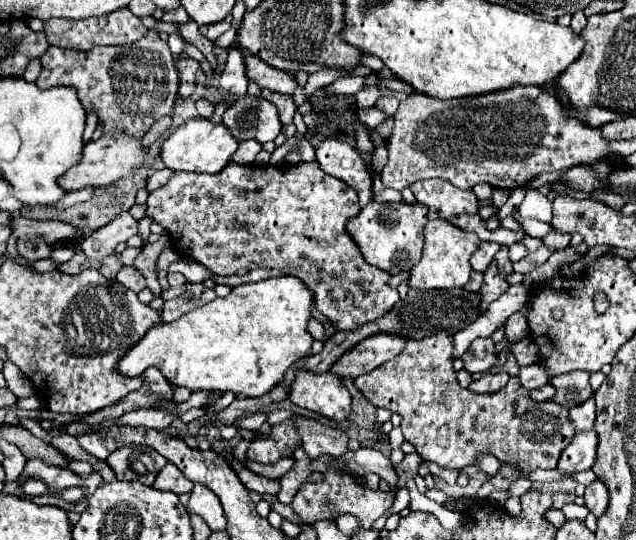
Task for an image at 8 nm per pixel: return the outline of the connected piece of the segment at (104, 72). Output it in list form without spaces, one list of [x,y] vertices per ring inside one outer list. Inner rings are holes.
[[[153,30],[129,46],[97,46],[89,52],[49,46],[41,56],[41,66],[35,84],[39,88],[75,88],[85,112],[97,114],[105,136],[127,134],[141,138],[159,118],[171,114],[179,88],[179,74],[171,50]]]

